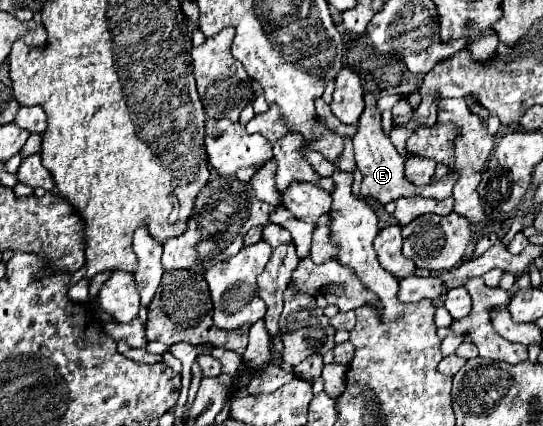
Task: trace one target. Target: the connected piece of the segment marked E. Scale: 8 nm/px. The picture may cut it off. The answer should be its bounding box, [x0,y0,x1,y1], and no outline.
[352,94,456,204]

